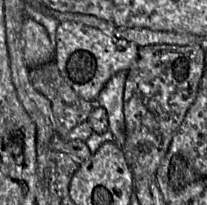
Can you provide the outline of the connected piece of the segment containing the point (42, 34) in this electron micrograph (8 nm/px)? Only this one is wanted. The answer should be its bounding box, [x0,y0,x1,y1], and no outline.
[21,16,54,68]

